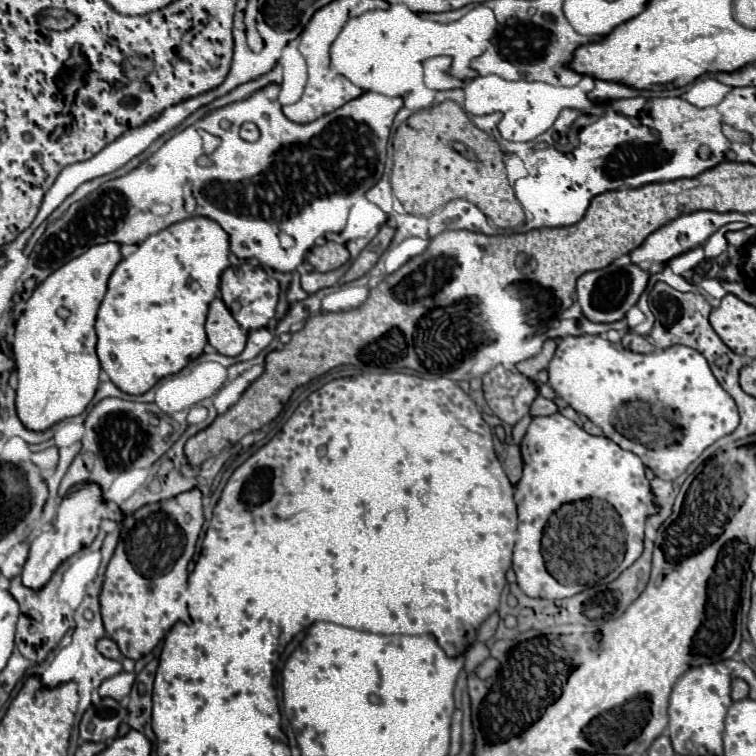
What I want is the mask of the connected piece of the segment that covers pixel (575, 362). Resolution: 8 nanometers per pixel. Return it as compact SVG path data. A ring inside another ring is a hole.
M600 335L564 337L548 365L548 381L558 397L596 423L608 439L622 449L636 453L656 477L668 481L682 475L708 445L738 427L738 409L734 399L714 379L704 355L686 345L674 345L660 353L638 355L626 351L620 343L602 339Z

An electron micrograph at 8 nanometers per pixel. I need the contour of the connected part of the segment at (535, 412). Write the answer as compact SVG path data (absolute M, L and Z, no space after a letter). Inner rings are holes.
M538 397L534 399L532 403L532 409L530 409L530 415L532 417L538 417L538 415L554 415L558 411L558 405L550 399L544 399L544 397Z

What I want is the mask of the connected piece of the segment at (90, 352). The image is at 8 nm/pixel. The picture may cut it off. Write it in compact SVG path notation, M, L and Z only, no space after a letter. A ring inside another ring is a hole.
M108 241L92 245L86 253L68 261L44 279L28 299L28 305L16 323L14 341L18 371L16 411L28 429L44 431L66 417L80 415L99 385L105 382L100 381L104 369L96 357L98 333L95 321L108 279L120 259L120 243Z

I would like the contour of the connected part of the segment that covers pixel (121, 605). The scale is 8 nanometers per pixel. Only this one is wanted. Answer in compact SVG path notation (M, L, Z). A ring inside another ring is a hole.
M192 489L166 503L144 505L128 517L122 517L120 511L110 511L106 517L120 521L122 533L104 575L100 593L102 621L106 635L118 643L122 655L136 661L148 655L176 623L190 623L184 591L188 563L204 523L202 493Z

